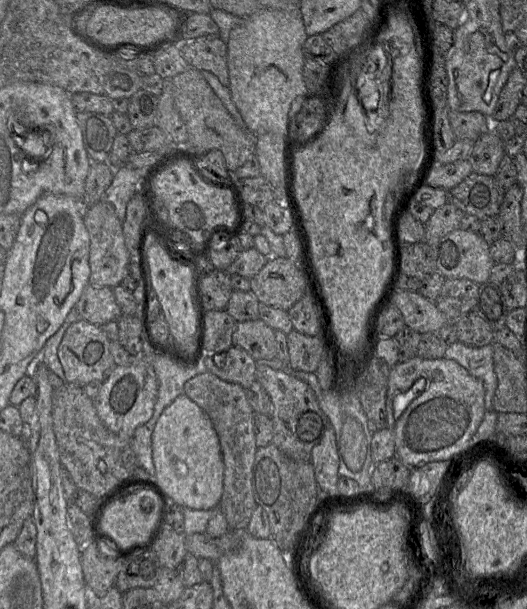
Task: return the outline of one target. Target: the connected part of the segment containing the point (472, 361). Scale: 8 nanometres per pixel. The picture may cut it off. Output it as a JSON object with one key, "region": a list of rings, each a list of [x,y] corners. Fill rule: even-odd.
{"region":[[[457,340],[446,348],[444,358],[456,361],[483,383],[485,409],[486,411],[493,411],[492,401],[497,388],[497,377],[494,372],[493,362],[493,345],[471,347]]]}

